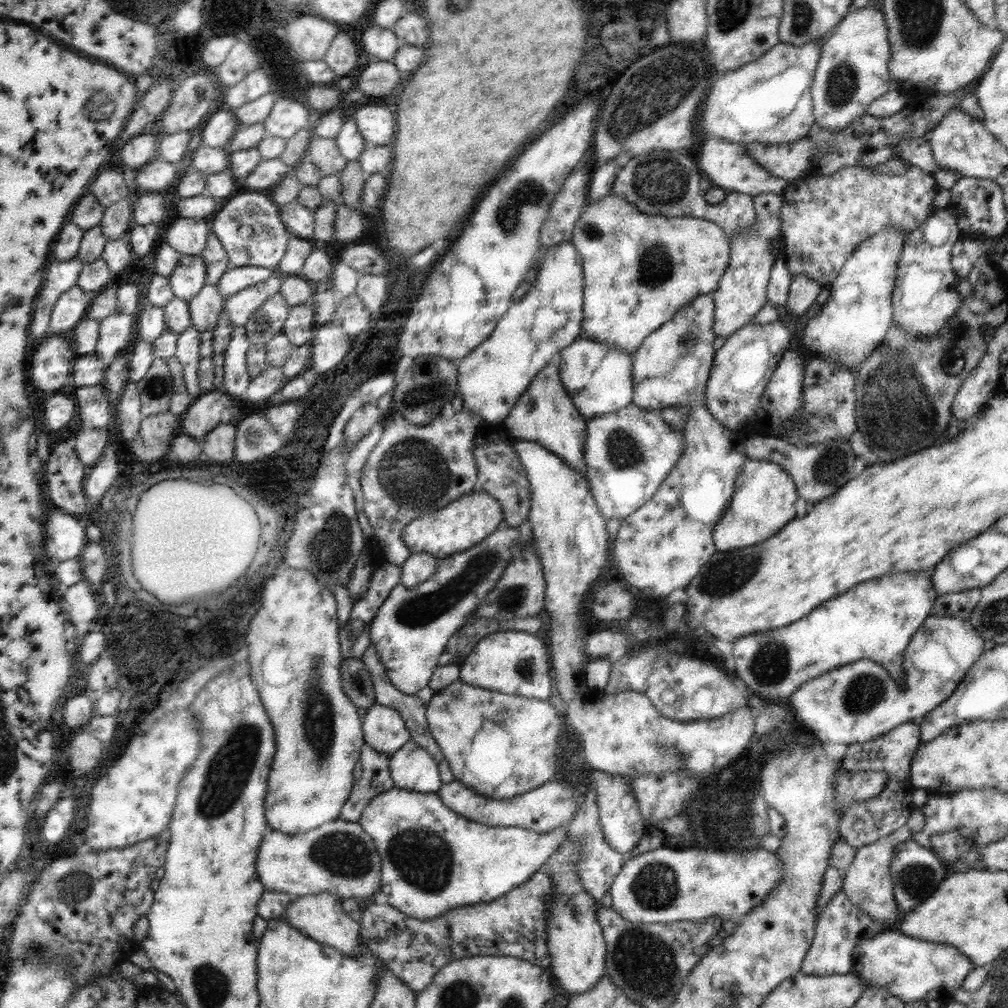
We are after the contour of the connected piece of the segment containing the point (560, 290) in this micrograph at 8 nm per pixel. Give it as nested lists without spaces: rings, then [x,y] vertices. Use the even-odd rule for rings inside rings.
[[[571,241],[545,250],[543,263],[538,268],[536,279],[532,285],[528,286],[527,293],[520,301],[511,303],[510,308],[500,317],[500,320],[497,320],[495,329],[486,341],[460,359],[457,383],[459,394],[464,400],[465,410],[482,417],[485,423],[490,423],[492,426],[502,425],[503,420],[518,402],[520,395],[530,386],[534,377],[553,359],[557,359],[558,353],[563,348],[581,336],[584,279],[582,257]],[[546,310],[552,310],[552,328],[556,328],[556,332],[548,340],[536,342],[532,338],[532,326],[536,320],[536,312],[540,316],[540,314],[546,314]]]

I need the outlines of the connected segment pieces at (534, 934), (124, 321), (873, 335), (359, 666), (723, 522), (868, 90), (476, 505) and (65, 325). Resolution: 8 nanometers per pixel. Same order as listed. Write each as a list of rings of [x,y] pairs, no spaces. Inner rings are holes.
[[[544,869],[538,870],[522,885],[510,890],[502,897],[490,902],[484,901],[475,905],[456,907],[430,921],[417,921],[415,918],[410,918],[397,908],[386,904],[383,899],[375,903],[369,902],[359,922],[360,937],[367,942],[373,954],[384,961],[385,966],[416,993],[424,990],[445,964],[464,957],[506,955],[548,968],[551,955],[547,947],[547,908],[553,896],[554,885],[553,876],[550,873]]]
[[[114,312],[103,318],[99,326],[96,355],[107,366],[111,365],[132,338],[137,315]]]
[[[898,227],[881,230],[861,242],[849,255],[838,276],[831,282],[830,302],[822,305],[820,312],[815,317],[808,318],[804,326],[802,346],[808,357],[813,355],[832,360],[832,363],[838,363],[856,372],[858,365],[864,362],[873,350],[876,350],[893,322],[891,298],[905,236],[905,232]]]
[[[362,658],[342,659],[339,666],[344,694],[358,708],[368,708],[375,703],[375,692],[370,673]]]
[[[747,458],[736,480],[730,506],[712,531],[715,548],[730,551],[760,545],[760,542],[776,534],[795,518],[794,502],[798,497],[796,485],[783,466],[767,460]]]
[[[868,6],[847,15],[826,35],[811,86],[815,123],[826,129],[844,129],[867,113],[876,100],[894,88],[890,79],[891,50],[888,27],[880,8]]]
[[[471,491],[452,501],[439,511],[416,517],[402,530],[402,540],[412,553],[427,553],[437,560],[451,557],[482,542],[489,534],[503,526],[503,510],[492,494]]]
[[[78,285],[72,286],[56,301],[50,317],[50,333],[72,330],[87,314],[96,293],[86,292]]]

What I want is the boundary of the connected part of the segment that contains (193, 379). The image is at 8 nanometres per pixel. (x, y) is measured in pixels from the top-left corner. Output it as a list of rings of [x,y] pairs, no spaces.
[[[189,326],[179,334],[177,340],[176,358],[183,366],[184,382],[194,402],[202,390],[199,385],[200,335],[193,326]]]

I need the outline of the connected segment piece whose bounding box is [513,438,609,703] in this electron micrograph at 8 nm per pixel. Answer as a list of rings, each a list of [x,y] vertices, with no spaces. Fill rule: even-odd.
[[[514,439],[513,447],[519,456],[522,468],[526,471],[531,486],[531,509],[526,528],[535,541],[535,552],[543,568],[543,577],[546,579],[546,596],[543,610],[548,610],[550,629],[548,630],[549,654],[554,670],[554,682],[560,698],[569,703],[574,697],[583,692],[585,666],[592,660],[586,653],[585,641],[588,637],[586,628],[578,616],[580,604],[584,594],[590,593],[590,586],[600,578],[600,570],[608,560],[609,522],[602,516],[586,476],[576,472],[565,460],[556,456],[551,450],[546,450],[537,442]]]

